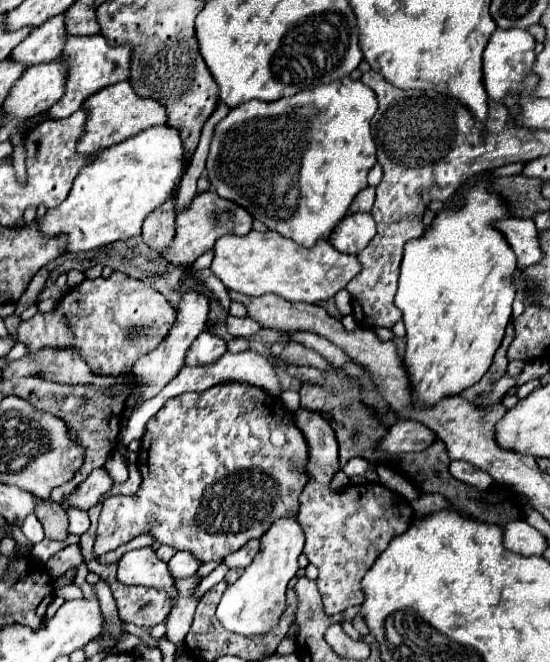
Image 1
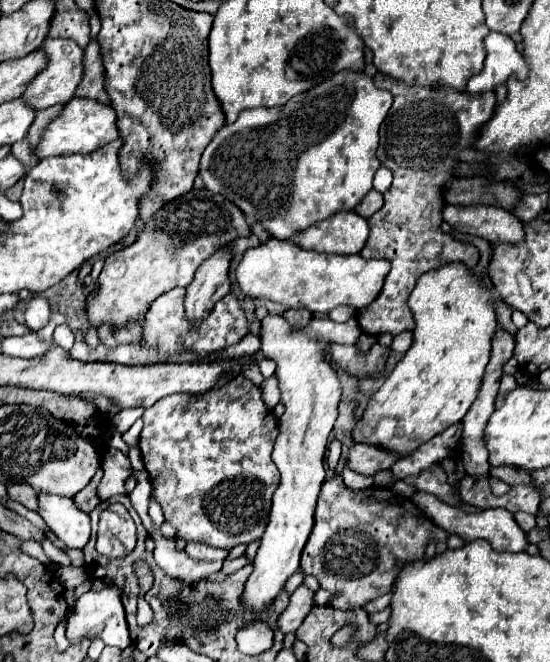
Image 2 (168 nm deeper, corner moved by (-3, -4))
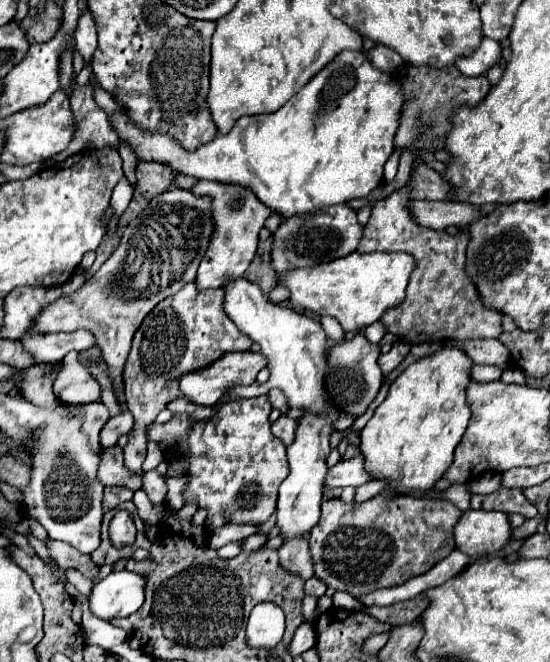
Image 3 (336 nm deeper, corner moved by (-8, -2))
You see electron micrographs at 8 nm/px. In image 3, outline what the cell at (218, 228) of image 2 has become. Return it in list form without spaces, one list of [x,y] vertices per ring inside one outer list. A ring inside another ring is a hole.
[[[181,188],[155,196],[147,208],[127,224],[119,246],[99,272],[77,292],[51,302],[41,312],[37,326],[31,332],[75,332],[81,328],[93,332],[97,346],[103,350],[103,358],[109,364],[111,380],[117,388],[117,402],[123,406],[121,374],[135,330],[157,302],[195,280],[197,266],[207,252],[213,232],[215,220],[211,220],[211,196],[199,198],[197,194],[191,194],[191,190]]]

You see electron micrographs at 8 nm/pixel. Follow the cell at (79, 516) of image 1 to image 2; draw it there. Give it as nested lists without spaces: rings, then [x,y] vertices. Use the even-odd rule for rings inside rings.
[[[40,492],[38,514],[68,548],[84,548],[88,544],[90,516],[74,504],[74,498]]]

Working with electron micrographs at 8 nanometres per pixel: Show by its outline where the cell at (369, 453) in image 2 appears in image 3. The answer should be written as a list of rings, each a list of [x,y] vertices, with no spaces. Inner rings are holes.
[[[357,454],[349,460],[339,460],[333,468],[329,468],[327,480],[325,480],[325,488],[345,488],[345,486],[361,486],[365,482],[369,482],[373,476],[365,470],[365,458],[363,454]]]

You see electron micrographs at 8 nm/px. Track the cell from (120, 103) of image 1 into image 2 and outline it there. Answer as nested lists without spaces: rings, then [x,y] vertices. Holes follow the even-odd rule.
[[[74,98],[70,104],[62,108],[62,112],[46,126],[42,138],[38,140],[36,148],[32,150],[38,158],[48,156],[72,156],[82,152],[94,152],[94,148],[102,148],[110,140],[116,140],[118,128],[116,128],[116,114],[112,106],[102,106],[96,100],[86,98]]]

